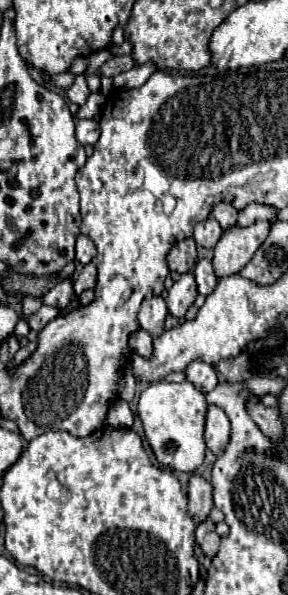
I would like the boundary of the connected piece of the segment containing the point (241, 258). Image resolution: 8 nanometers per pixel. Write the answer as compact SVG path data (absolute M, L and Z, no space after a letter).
M255 221L247 227L229 227L215 247L213 267L219 277L239 273L255 255L259 245L267 239L271 221Z

